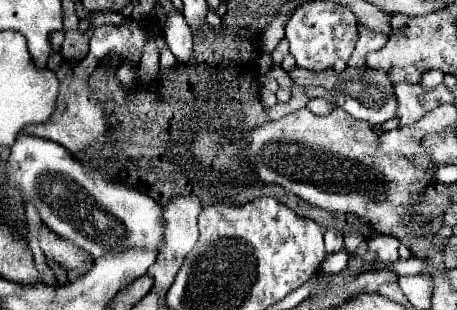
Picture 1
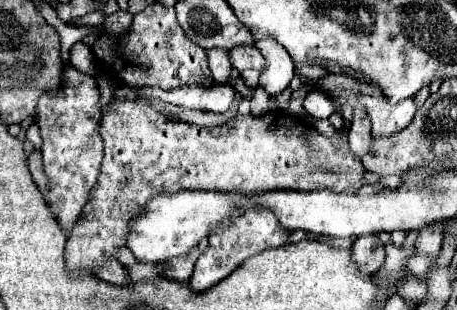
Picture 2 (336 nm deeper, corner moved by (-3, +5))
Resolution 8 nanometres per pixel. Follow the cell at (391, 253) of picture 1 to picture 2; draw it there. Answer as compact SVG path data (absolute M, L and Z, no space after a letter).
M375 234L359 236L351 250L353 250L353 260L359 266L361 274L375 274L385 262L385 246Z

